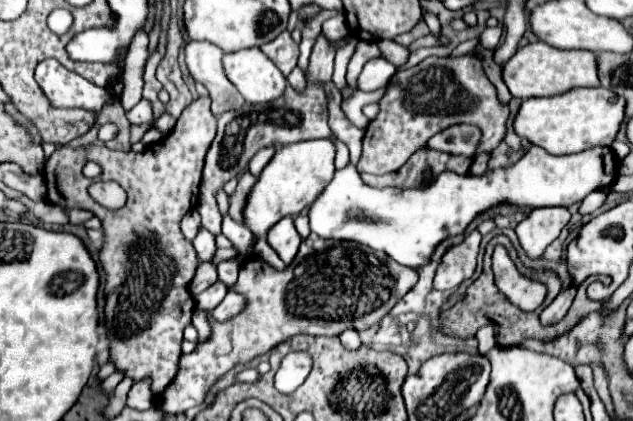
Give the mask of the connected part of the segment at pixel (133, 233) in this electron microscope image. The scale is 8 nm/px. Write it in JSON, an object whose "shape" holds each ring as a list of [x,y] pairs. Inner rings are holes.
{"shape":[[[198,98],[188,108],[184,108],[182,116],[176,122],[176,128],[170,136],[158,144],[152,144],[144,152],[122,152],[110,150],[106,146],[82,146],[82,148],[56,148],[56,152],[44,164],[44,178],[48,184],[48,202],[62,208],[84,208],[94,212],[104,226],[104,248],[100,252],[100,260],[104,264],[106,274],[106,328],[110,330],[110,360],[118,370],[124,370],[126,376],[140,380],[144,376],[152,378],[154,394],[160,394],[166,384],[172,382],[178,370],[178,358],[182,354],[182,330],[190,324],[194,312],[194,300],[188,290],[188,282],[194,278],[198,268],[198,258],[194,254],[192,242],[188,242],[180,232],[180,220],[184,214],[196,208],[198,204],[198,186],[202,180],[202,166],[206,150],[216,136],[216,118],[210,112],[210,98]],[[88,160],[96,160],[102,166],[102,176],[86,178],[82,174],[82,166]],[[98,180],[116,180],[128,194],[128,200],[118,210],[108,210],[92,200],[88,194],[88,186]]]}

